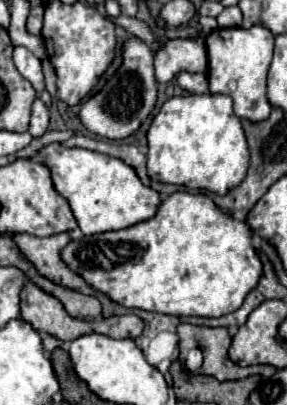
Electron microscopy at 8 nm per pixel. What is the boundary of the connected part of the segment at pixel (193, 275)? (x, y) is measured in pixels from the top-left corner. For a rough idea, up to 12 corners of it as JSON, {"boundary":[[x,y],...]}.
{"boundary":[[174,192],[62,258],[126,308],[236,312],[262,278],[248,222]]}

